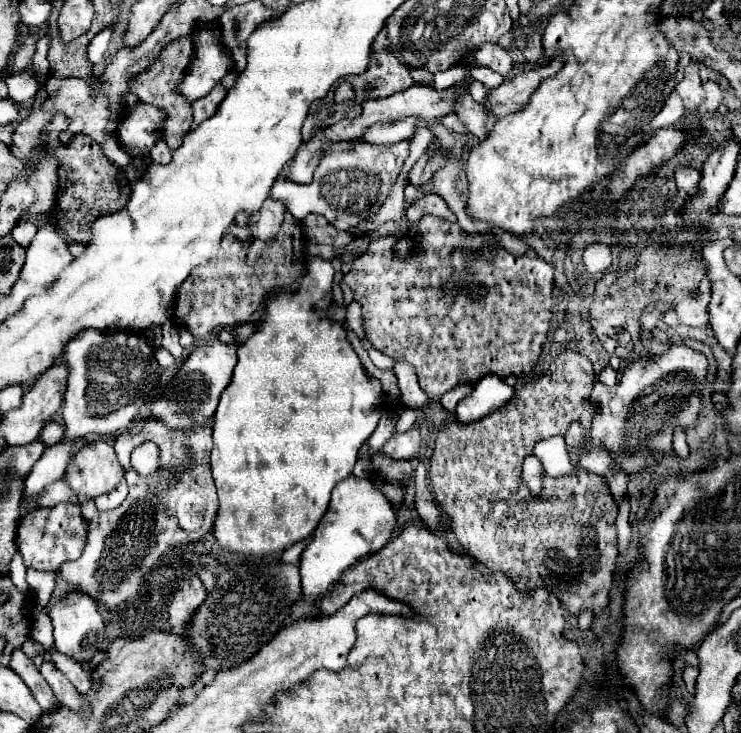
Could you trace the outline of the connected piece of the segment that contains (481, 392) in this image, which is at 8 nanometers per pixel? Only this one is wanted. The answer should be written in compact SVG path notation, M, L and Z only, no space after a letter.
M486 374L472 388L472 394L464 398L456 408L460 422L480 420L482 416L488 416L490 412L502 408L502 404L514 396L514 390L494 374Z

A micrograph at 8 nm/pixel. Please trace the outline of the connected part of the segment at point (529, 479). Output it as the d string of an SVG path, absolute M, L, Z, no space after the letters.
M528 456L524 462L524 470L522 470L522 480L528 484L528 488L538 494L542 488L542 480L540 476L544 474L544 468L540 464L540 460L536 456Z

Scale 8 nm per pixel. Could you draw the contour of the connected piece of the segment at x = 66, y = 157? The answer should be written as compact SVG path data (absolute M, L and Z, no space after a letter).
M46 126L42 130L42 140L44 144L48 144L50 150L54 150L55 156L57 151L58 162L60 162L58 190L56 190L58 226L70 240L84 244L90 240L90 226L96 216L112 214L126 206L130 198L130 180L126 178L124 170L120 170L110 160L106 160L101 146L86 135L78 134L72 144L64 146L58 143L56 138L50 140L48 126Z

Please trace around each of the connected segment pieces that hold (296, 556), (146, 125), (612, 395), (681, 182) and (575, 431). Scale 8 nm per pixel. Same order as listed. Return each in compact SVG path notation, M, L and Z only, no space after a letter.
M302 541L292 545L282 554L281 557L282 562L299 564L301 554L305 548L306 548L306 544L303 543Z
M136 104L118 126L118 138L132 158L148 158L152 146L162 140L166 114L152 104Z
M670 346L662 356L632 362L624 372L620 372L620 382L614 388L604 388L602 382L596 382L592 390L592 404L598 406L598 414L592 422L590 434L586 436L584 450L596 444L604 444L608 450L616 454L616 464L620 464L626 474L642 472L644 468L654 464L658 456L672 452L674 426L692 426L698 420L698 394L702 392L706 382L706 368L708 360L704 354L688 346Z
M680 166L676 168L676 184L678 188L686 190L690 198L696 196L696 190L698 190L698 182L700 182L700 172L690 168L690 166Z
M572 424L570 430L566 432L566 444L568 446L580 446L580 442L584 440L584 430L580 428L580 424Z

